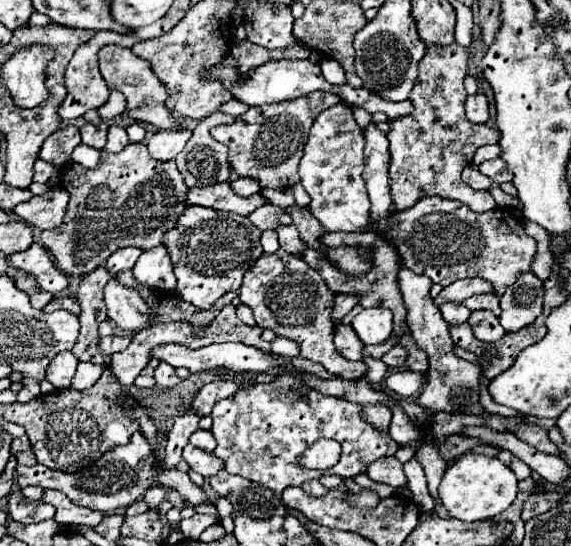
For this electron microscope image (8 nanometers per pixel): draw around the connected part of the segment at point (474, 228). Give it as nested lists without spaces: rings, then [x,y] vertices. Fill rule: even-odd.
[[[422,198],[410,210],[392,214],[392,236],[400,258],[416,274],[428,276],[434,284],[448,286],[460,278],[484,278],[502,296],[522,274],[532,272],[536,240],[524,232],[516,210],[494,208],[476,214],[458,200]]]

